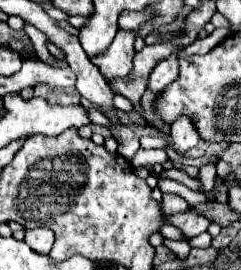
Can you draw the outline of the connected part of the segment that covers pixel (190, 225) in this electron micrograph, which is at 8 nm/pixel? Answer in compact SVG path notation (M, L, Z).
M183 211L177 215L169 215L165 218L165 223L171 223L173 227L177 227L183 233L183 239L189 241L193 237L197 237L199 233L207 231L209 227L209 219L193 213L193 211Z

